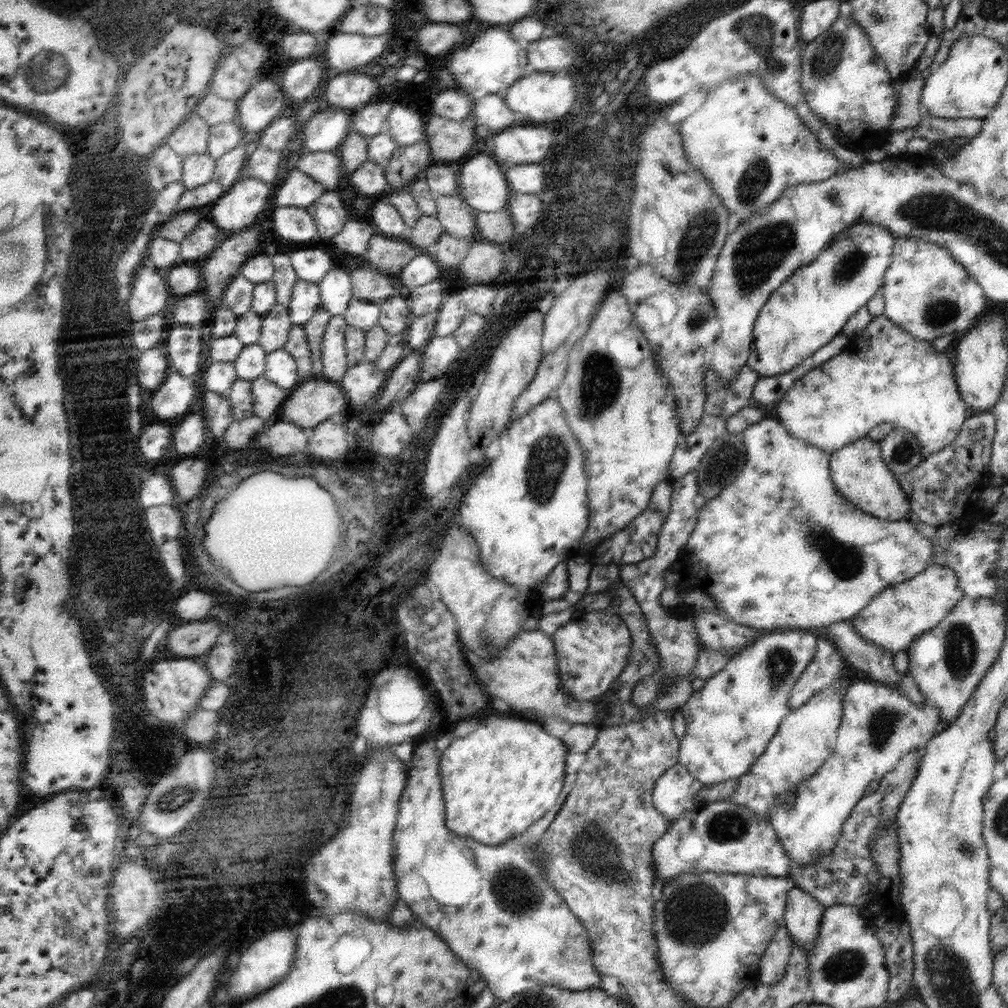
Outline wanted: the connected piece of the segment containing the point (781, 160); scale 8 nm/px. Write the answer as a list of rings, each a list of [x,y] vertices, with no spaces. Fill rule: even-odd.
[[[738,75],[720,83],[708,92],[704,104],[679,124],[679,132],[687,160],[709,180],[713,192],[721,198],[730,216],[738,217],[739,224],[776,202],[789,186],[828,180],[842,169],[834,153],[818,141],[796,111],[768,93],[760,75]]]

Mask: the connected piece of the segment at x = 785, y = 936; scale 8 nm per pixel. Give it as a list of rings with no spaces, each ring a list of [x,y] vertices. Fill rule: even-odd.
[[[780,926],[758,963],[757,975],[760,983],[768,985],[780,982],[791,957],[792,943],[788,929]]]

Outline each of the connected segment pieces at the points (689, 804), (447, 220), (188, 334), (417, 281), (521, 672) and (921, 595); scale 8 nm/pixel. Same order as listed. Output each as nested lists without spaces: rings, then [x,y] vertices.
[[[679,762],[656,779],[652,806],[670,821],[686,816],[702,805],[695,799],[703,784],[696,780]]]
[[[437,195],[435,201],[436,218],[442,223],[445,233],[456,239],[471,240],[477,227],[474,219],[476,210],[458,195]]]
[[[178,326],[170,330],[166,336],[168,360],[171,370],[179,372],[191,380],[200,370],[200,356],[202,354],[202,335],[205,329]]]
[[[420,251],[398,274],[402,291],[407,292],[437,280],[440,268],[432,258]]]
[[[537,630],[520,633],[506,648],[491,658],[473,659],[467,654],[477,682],[490,698],[504,700],[518,712],[532,712],[537,716],[556,716],[568,724],[592,725],[597,708],[593,701],[576,700],[562,691],[560,676],[557,674],[557,658],[553,638]]]
[[[930,564],[920,575],[908,582],[885,587],[869,604],[853,617],[852,623],[862,638],[893,654],[903,652],[919,634],[936,627],[956,607],[965,594],[960,589],[958,578],[949,567]]]

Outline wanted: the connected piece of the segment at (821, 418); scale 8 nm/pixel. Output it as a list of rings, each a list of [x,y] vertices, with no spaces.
[[[883,314],[880,316],[873,316],[870,324],[868,324],[858,336],[852,337],[851,340],[851,344],[848,344],[847,348],[842,353],[833,356],[821,366],[816,366],[816,369],[810,370],[810,372],[807,372],[802,378],[799,378],[774,405],[773,416],[777,417],[777,420],[783,424],[783,427],[788,431],[788,434],[791,434],[812,446],[816,446],[816,448],[819,448],[824,452],[833,453],[840,450],[843,446],[850,444],[851,441],[866,436],[868,432],[872,430],[873,426],[880,423],[892,423],[894,428],[907,430],[917,438],[917,441],[921,446],[921,454],[923,454],[924,458],[946,448],[951,442],[954,442],[964,421],[970,416],[971,412],[968,404],[966,404],[964,399],[960,396],[954,374],[954,364],[952,364],[952,360],[944,355],[944,351],[936,351],[936,349],[930,345],[931,342],[928,342],[927,340],[918,340],[917,338],[910,336],[905,330],[896,326]]]

